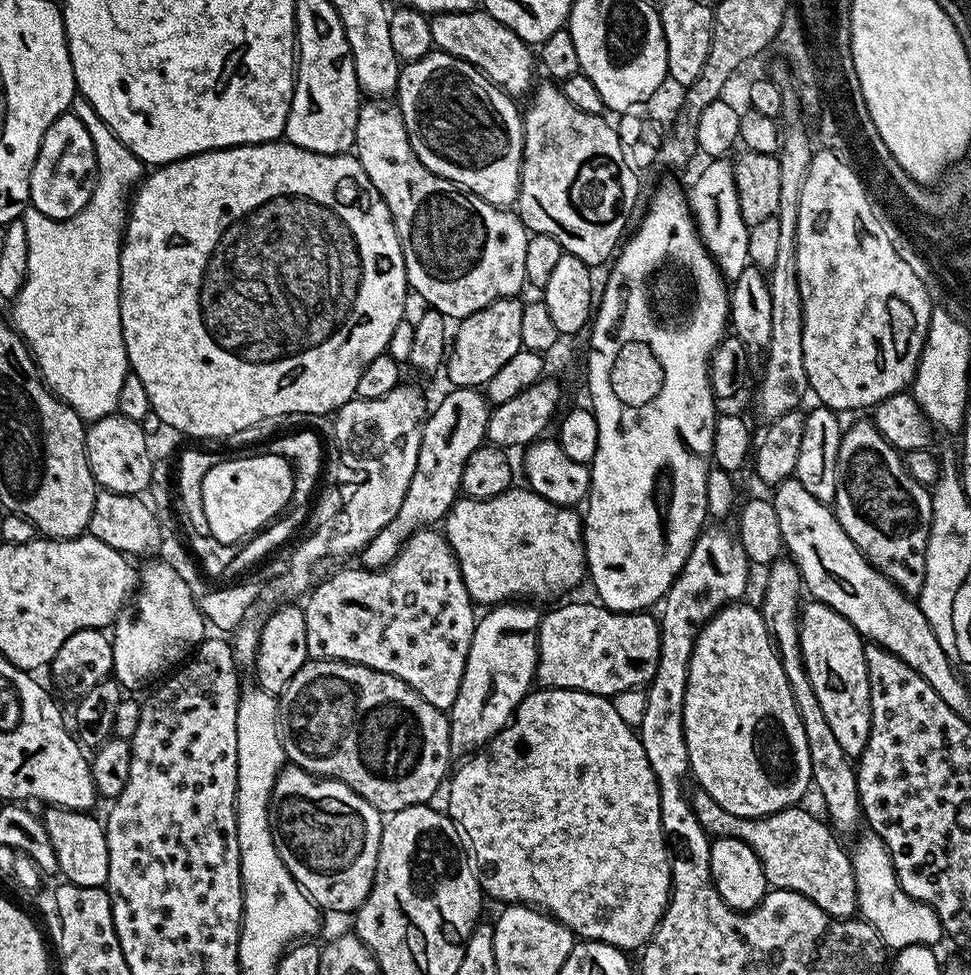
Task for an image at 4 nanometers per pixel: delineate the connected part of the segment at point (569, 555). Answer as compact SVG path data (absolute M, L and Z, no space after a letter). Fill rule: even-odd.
M513 486L507 488L502 494L498 494L494 498L486 498L485 500L470 500L467 498L457 499L452 505L447 516L442 521L442 535L452 548L453 554L460 567L460 573L464 579L464 585L468 591L468 597L472 599L473 605L495 606L513 598L528 598L524 596L560 596L563 592L568 592L571 588L576 588L580 584L580 579L586 576L586 557L584 555L584 522L581 513L575 507L564 507L556 505L554 502L548 501L545 496L540 496L532 491L528 486Z

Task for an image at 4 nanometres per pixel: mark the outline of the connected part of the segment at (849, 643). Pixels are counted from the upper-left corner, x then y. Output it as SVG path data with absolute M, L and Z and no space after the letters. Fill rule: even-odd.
M808 602L799 613L801 658L835 741L849 758L863 754L870 734L870 682L866 678L865 641L830 606Z

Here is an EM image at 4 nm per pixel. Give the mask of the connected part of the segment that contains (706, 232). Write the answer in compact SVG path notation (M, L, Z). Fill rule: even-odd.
M712 158L707 163L708 165L697 174L692 189L687 189L688 206L692 209L692 218L696 221L696 231L700 233L700 241L708 247L708 252L723 272L725 281L731 282L738 278L738 274L742 274L742 270L746 270L750 266L748 258L749 227L742 218L742 210L738 206L738 186L734 182L733 161L728 158Z

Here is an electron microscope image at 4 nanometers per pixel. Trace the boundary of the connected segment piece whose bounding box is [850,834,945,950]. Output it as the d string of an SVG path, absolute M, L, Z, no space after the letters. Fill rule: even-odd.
M875 834L867 835L850 848L859 915L872 924L874 930L878 930L885 949L899 950L919 944L936 946L939 940L945 939L944 927L940 925L938 914L902 890L886 846Z

